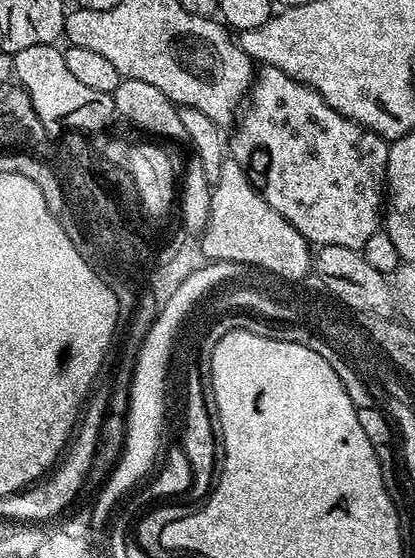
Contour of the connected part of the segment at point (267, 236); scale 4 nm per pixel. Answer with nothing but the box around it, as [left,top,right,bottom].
[201,157,313,281]

